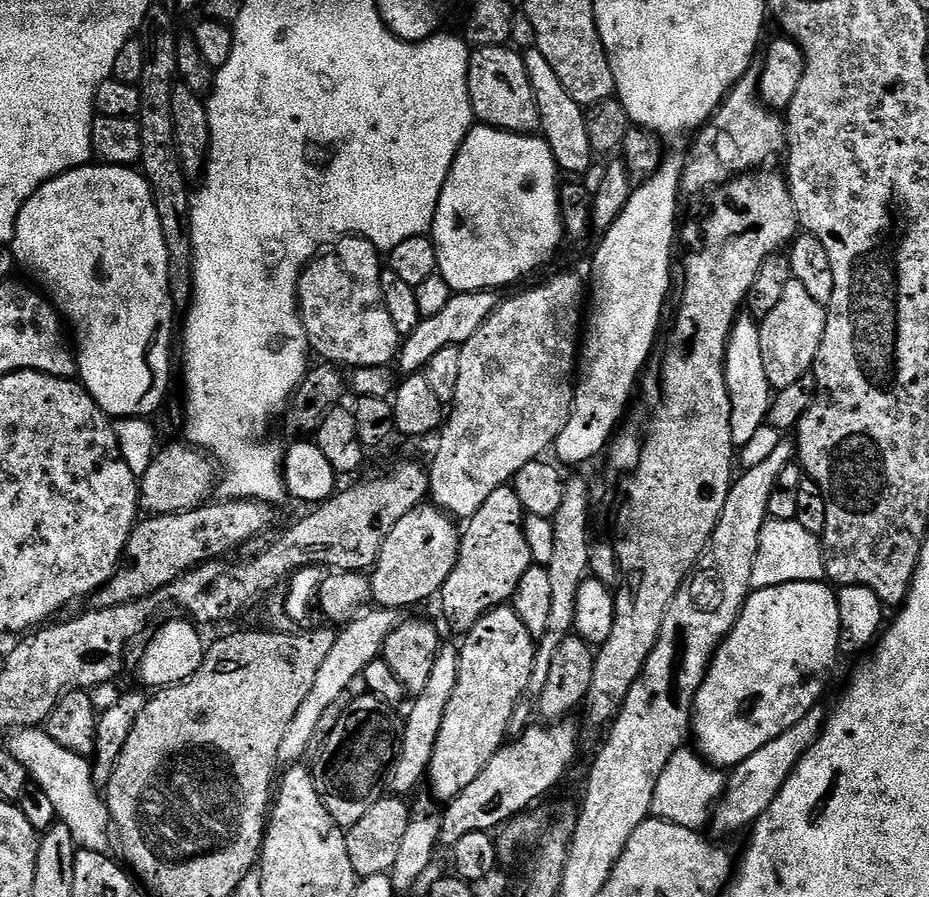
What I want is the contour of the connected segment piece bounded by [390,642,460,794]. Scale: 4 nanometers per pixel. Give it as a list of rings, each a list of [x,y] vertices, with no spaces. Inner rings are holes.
[[[448,642],[441,643],[438,658],[434,658],[434,667],[430,670],[430,679],[422,690],[411,701],[412,709],[402,720],[402,735],[400,750],[390,769],[391,791],[396,794],[408,794],[427,777],[430,758],[434,754],[434,746],[438,742],[438,730],[442,730],[442,718],[446,718],[446,706],[450,706],[450,698],[454,694],[454,686],[458,682],[460,669],[460,653],[457,645]]]

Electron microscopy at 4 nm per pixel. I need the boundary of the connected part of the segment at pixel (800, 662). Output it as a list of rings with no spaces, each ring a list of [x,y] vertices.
[[[794,581],[755,589],[744,601],[736,625],[712,655],[712,663],[692,703],[690,732],[694,740],[696,736],[695,747],[700,755],[721,770],[731,770],[750,758],[754,750],[762,750],[766,742],[774,742],[778,734],[790,730],[794,722],[821,703],[824,679],[836,664],[839,646],[838,602],[836,592],[827,583]]]

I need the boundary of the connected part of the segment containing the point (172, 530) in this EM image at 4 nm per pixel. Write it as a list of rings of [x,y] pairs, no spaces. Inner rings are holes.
[[[221,499],[220,504],[212,503],[205,502],[199,508],[191,508],[178,514],[141,519],[126,542],[116,573],[92,593],[91,607],[113,608],[155,597],[191,568],[207,564],[209,560],[227,557],[231,548],[262,535],[272,524],[273,509],[258,500]]]

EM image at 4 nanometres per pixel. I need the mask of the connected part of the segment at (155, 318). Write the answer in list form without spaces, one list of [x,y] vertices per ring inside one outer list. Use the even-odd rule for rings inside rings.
[[[99,162],[85,163],[83,168],[70,168],[61,176],[47,180],[22,206],[16,219],[16,229],[10,241],[12,254],[17,265],[20,264],[41,284],[57,312],[65,321],[76,327],[74,355],[78,369],[79,383],[92,395],[92,401],[110,418],[139,416],[155,417],[164,395],[168,392],[168,347],[172,344],[172,312],[174,305],[170,294],[170,258],[166,254],[166,238],[162,238],[162,222],[158,222],[158,210],[154,210],[154,198],[148,180],[135,167],[123,168]]]

